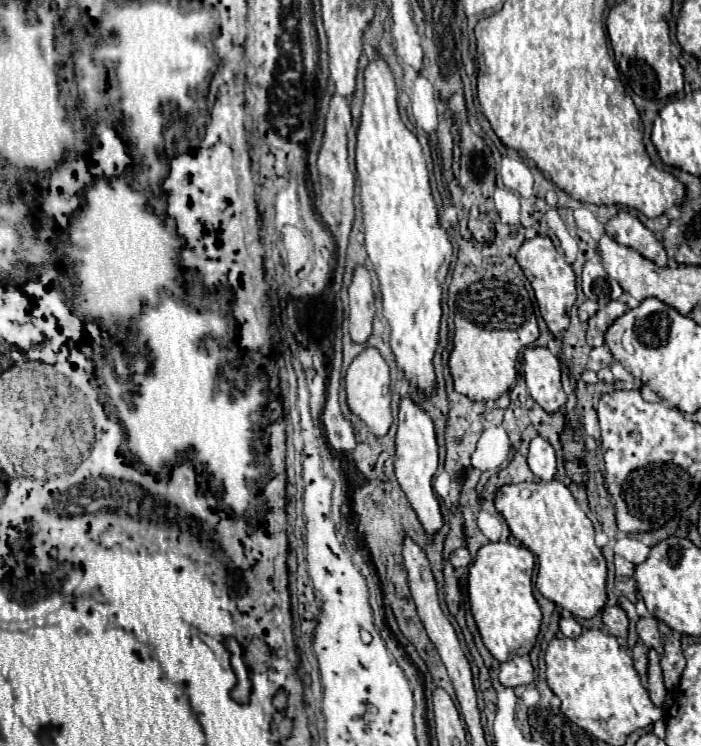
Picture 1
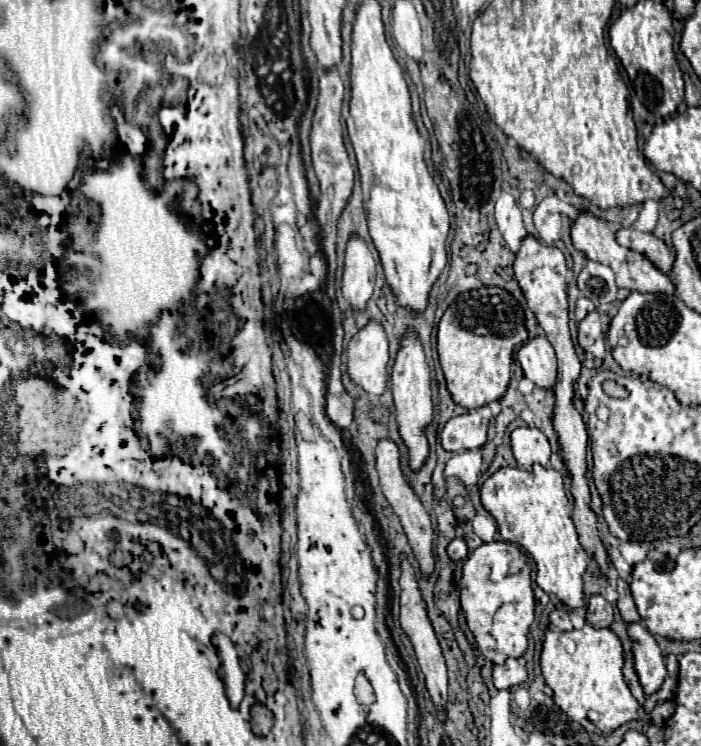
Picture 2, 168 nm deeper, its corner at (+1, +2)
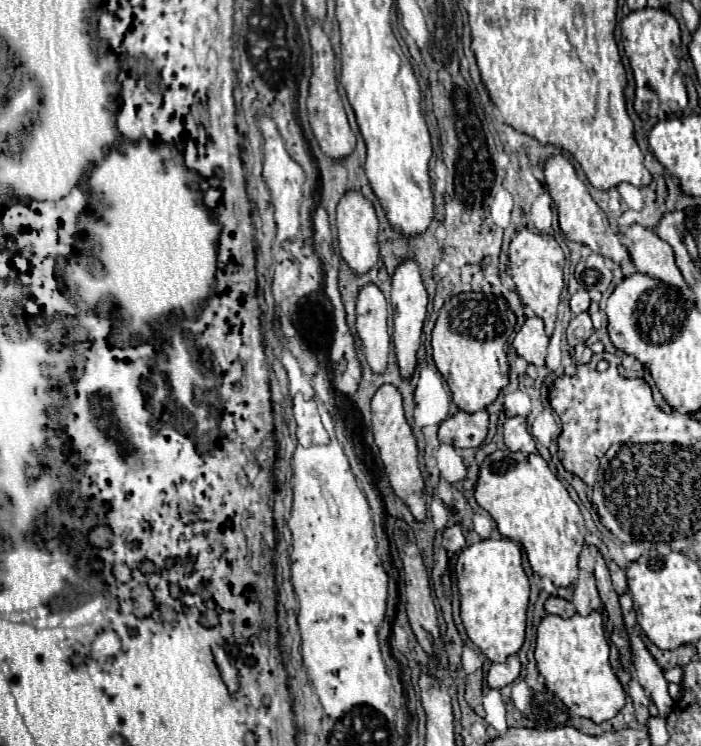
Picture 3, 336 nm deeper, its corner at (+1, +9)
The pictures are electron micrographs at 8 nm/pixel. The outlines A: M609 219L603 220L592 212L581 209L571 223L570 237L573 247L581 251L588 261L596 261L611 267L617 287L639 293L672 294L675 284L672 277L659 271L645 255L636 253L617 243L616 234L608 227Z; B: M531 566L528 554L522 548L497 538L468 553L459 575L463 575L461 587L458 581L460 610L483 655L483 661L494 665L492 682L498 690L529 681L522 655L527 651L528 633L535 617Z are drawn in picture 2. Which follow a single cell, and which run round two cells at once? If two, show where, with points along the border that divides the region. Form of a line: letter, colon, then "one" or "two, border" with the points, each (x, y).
A: one
B: two, border (521, 658), (509, 657), (501, 664), (494, 665)

